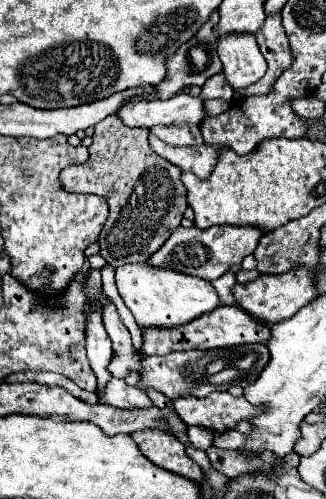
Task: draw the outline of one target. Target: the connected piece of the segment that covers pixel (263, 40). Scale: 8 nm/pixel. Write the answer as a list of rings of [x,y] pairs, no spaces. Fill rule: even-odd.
[[[267,16],[265,24],[259,28],[259,32],[255,36],[257,36],[257,44],[259,44],[265,60],[267,60],[267,72],[255,84],[241,88],[241,90],[235,90],[235,94],[241,98],[269,94],[275,80],[279,78],[279,74],[285,72],[293,62],[289,40],[283,32],[283,26],[279,24],[279,16]]]

